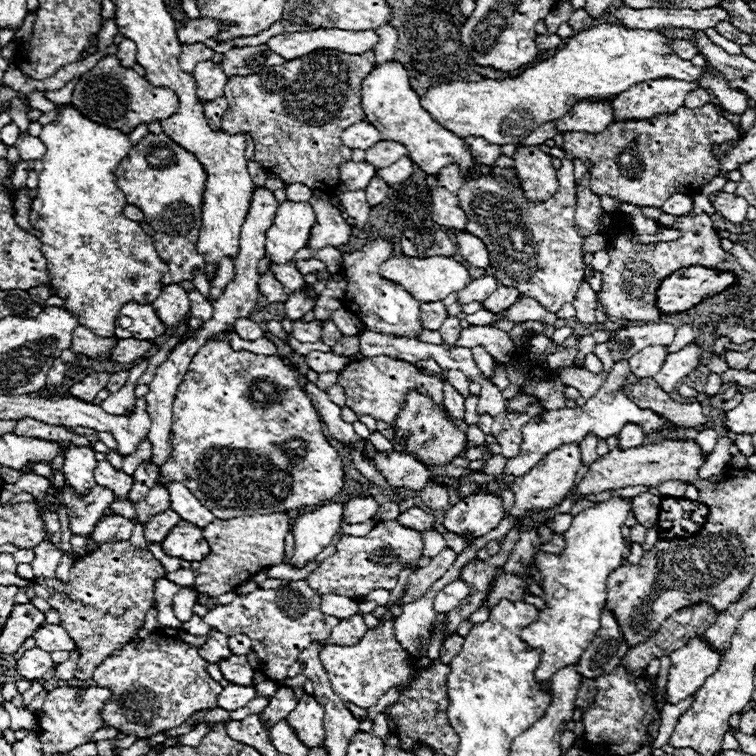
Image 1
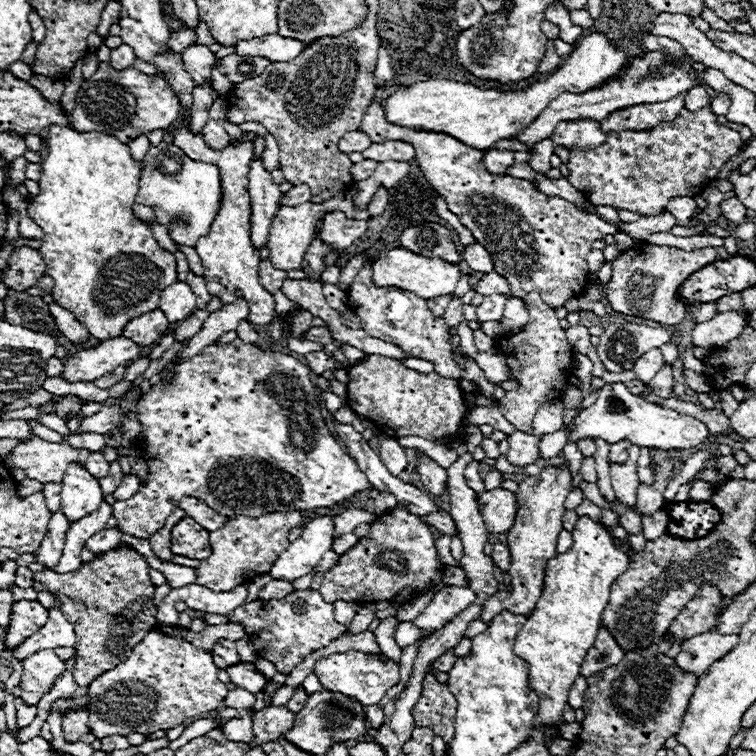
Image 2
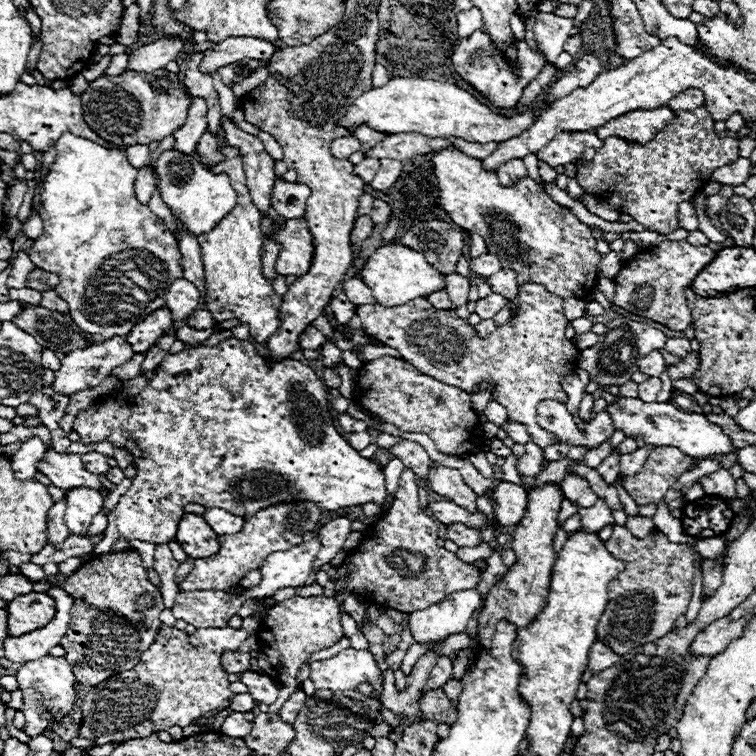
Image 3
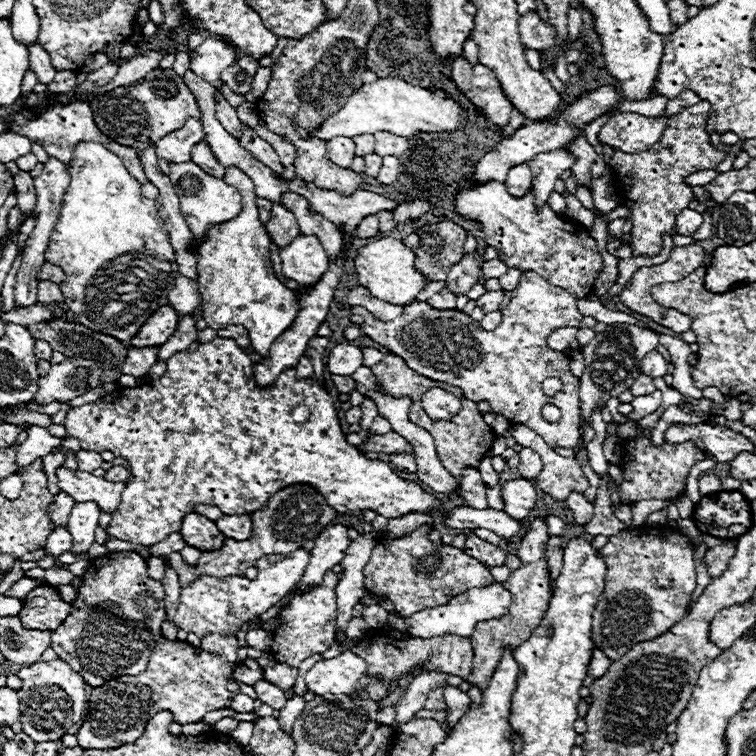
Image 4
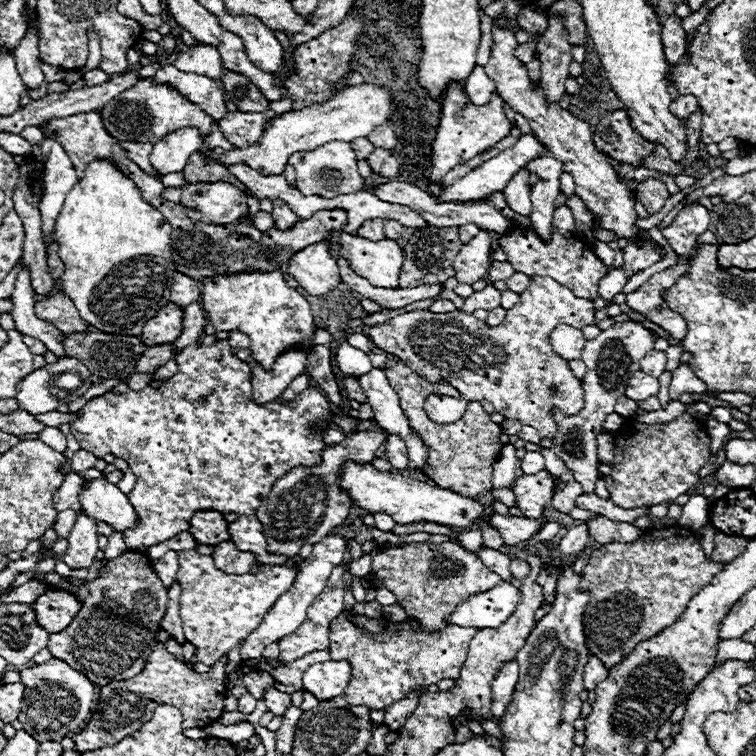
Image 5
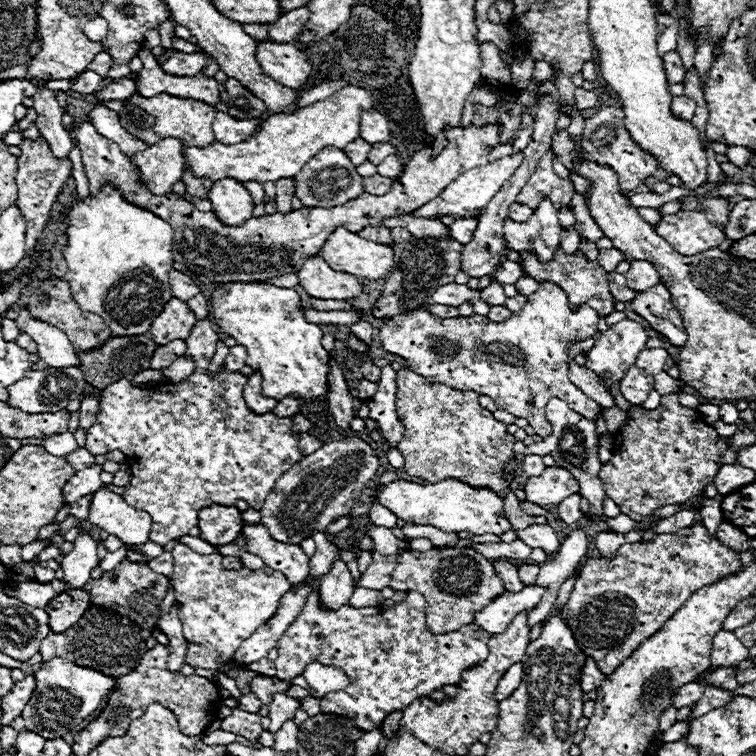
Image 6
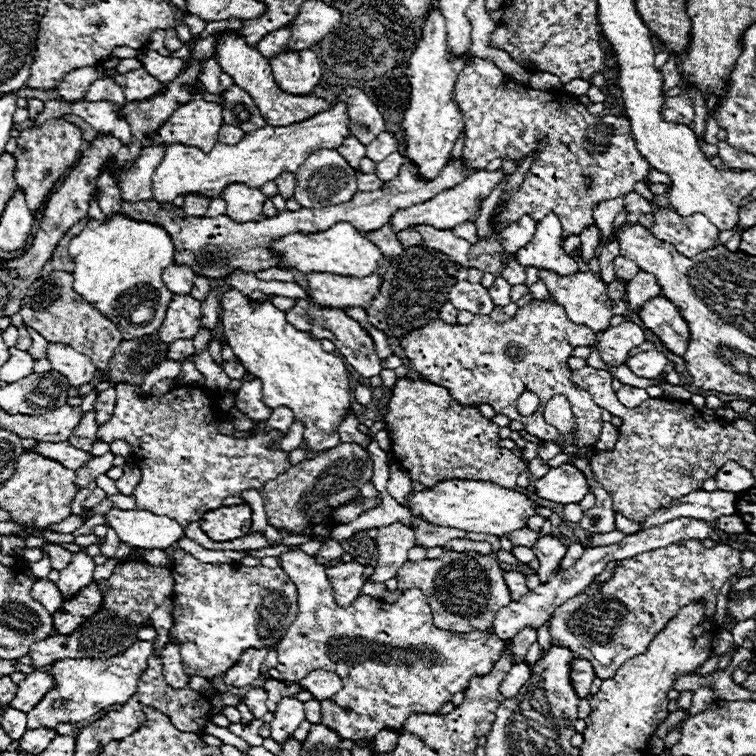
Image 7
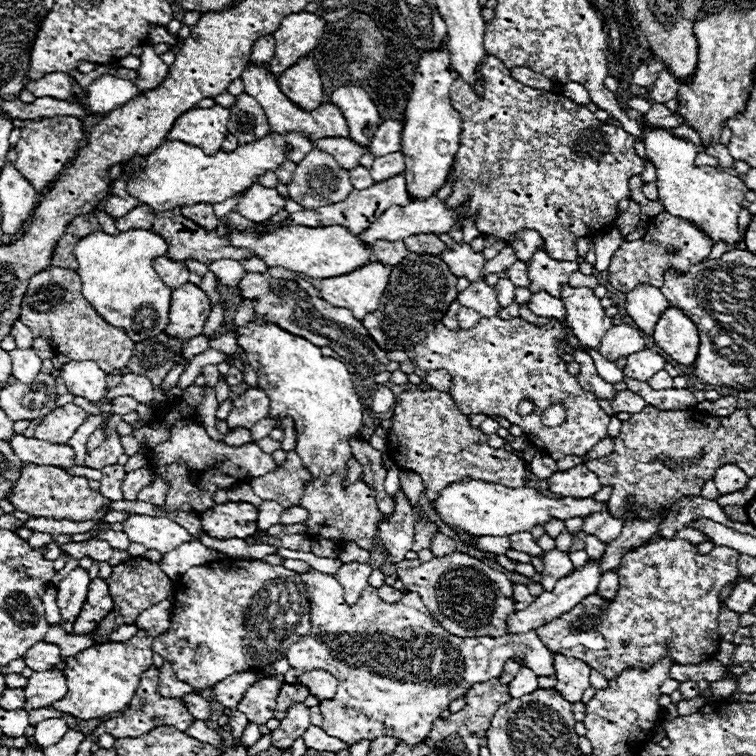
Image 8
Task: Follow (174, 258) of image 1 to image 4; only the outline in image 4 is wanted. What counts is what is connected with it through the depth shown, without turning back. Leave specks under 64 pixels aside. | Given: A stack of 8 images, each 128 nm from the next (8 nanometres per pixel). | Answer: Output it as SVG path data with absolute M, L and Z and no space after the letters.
M188 162L188 164L170 164L170 170L172 170L170 180L172 180L174 190L178 194L182 216L188 222L188 228L196 236L202 236L208 224L222 224L222 222L228 222L228 220L232 220L240 214L240 208L242 208L240 192L236 188L228 186L224 180L208 176L206 172L202 172L192 162Z

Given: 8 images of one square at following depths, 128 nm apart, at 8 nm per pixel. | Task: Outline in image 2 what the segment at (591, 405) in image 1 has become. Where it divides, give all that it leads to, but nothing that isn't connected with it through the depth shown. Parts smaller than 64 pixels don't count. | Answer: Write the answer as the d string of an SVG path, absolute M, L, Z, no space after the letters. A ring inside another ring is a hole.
M606 384L600 388L598 400L578 412L572 440L578 438L602 438L608 444L628 440L636 446L664 450L698 450L704 442L708 442L710 432L704 422L634 396L624 384ZM560 430L560 432L554 432L554 434L544 434L540 438L540 444L538 444L540 458L558 456L568 440L570 440L570 432L568 430Z

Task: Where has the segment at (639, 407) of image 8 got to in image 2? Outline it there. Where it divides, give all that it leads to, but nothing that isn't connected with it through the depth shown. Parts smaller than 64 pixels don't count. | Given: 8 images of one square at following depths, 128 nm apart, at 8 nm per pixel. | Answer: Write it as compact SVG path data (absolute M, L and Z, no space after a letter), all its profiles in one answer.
M664 366L646 386L652 388L652 394L654 394L654 396L658 396L658 398L668 398L668 396L672 396L672 384L674 384L672 368Z

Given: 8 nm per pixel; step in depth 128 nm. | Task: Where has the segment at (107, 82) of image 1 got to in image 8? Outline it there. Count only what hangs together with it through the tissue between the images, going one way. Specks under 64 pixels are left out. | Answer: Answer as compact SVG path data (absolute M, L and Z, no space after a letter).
M218 104L206 110L192 108L176 120L172 132L168 132L168 138L198 146L208 154L216 154L222 148L222 142L228 134L228 118L230 110Z

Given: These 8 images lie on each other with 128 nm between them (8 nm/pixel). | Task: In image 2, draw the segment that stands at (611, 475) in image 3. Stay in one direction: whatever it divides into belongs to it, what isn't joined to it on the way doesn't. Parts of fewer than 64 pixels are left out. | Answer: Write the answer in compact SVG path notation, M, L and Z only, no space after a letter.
M622 440L622 442L616 442L610 446L610 456L608 460L614 462L614 464L624 464L628 460L628 440Z

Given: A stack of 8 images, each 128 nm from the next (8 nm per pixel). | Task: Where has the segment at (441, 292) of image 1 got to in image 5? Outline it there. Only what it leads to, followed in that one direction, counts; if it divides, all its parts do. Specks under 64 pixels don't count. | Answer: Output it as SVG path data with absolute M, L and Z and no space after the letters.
M340 234L340 256L348 266L370 284L382 288L398 288L398 276L404 262L404 252L394 240L366 240L360 236Z

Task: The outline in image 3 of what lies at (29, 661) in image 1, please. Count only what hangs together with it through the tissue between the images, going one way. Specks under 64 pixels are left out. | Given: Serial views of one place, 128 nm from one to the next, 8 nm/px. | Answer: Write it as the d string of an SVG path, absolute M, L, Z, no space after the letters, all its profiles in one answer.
M42 656L40 660L32 660L32 662L24 664L18 670L16 678L18 678L18 688L24 694L24 704L20 708L20 712L24 712L24 716L26 716L24 732L30 738L40 736L46 728L54 728L58 722L64 722L68 718L68 714L74 708L78 680L74 676L70 664L66 662L66 658Z

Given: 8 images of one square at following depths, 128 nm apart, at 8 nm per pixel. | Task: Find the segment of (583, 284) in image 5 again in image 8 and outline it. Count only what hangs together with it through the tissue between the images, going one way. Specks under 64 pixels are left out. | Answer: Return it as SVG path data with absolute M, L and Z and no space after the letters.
M562 288L562 302L566 306L566 322L574 330L582 348L598 350L602 336L612 328L612 318L604 314L600 298L594 296L592 288Z

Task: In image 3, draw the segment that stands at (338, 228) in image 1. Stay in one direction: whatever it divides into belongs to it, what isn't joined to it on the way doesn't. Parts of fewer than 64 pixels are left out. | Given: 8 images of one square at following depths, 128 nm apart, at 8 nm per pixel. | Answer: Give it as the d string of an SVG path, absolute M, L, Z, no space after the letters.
M358 216L356 222L354 222L354 228L352 228L352 236L350 236L350 242L356 244L360 240L366 240L370 236L374 228L374 222L370 220L370 216Z

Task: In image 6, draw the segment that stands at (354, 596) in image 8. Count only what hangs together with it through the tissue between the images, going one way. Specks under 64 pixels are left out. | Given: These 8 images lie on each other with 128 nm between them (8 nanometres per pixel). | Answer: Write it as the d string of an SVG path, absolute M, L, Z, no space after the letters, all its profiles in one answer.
M338 560L328 576L322 576L322 584L320 584L320 600L326 608L330 610L338 610L340 606L346 606L350 602L350 596L354 592L354 582L352 582L352 574L346 566L346 562Z

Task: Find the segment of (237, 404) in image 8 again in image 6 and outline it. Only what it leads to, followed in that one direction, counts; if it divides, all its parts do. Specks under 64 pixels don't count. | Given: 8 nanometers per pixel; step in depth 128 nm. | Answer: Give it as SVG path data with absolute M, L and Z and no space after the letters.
M254 372L248 378L248 386L244 386L244 400L246 400L248 408L256 414L272 412L276 406L276 400L262 396L262 376L258 372Z

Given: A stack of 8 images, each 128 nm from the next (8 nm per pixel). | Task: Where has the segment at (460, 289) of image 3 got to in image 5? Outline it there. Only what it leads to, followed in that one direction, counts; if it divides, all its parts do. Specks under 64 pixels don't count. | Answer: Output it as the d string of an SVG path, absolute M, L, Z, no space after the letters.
M480 228L480 232L462 246L454 260L458 282L474 284L488 274L488 268L492 266L492 242L494 238L490 232Z

